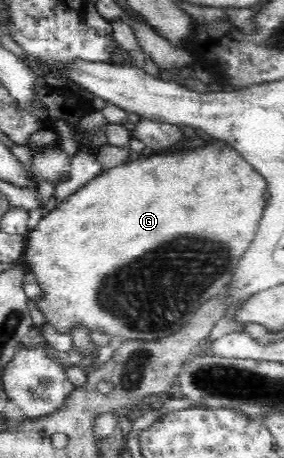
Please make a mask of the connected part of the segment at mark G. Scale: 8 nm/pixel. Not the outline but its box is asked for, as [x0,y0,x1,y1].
[22,139,268,341]

